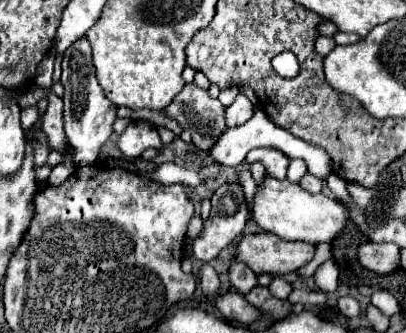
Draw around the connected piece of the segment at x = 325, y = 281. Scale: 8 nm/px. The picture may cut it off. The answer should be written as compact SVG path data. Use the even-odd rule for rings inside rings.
M328 259L324 261L316 273L314 273L314 281L316 281L316 287L324 293L330 293L330 291L336 291L338 287L338 267L334 263L334 259Z

